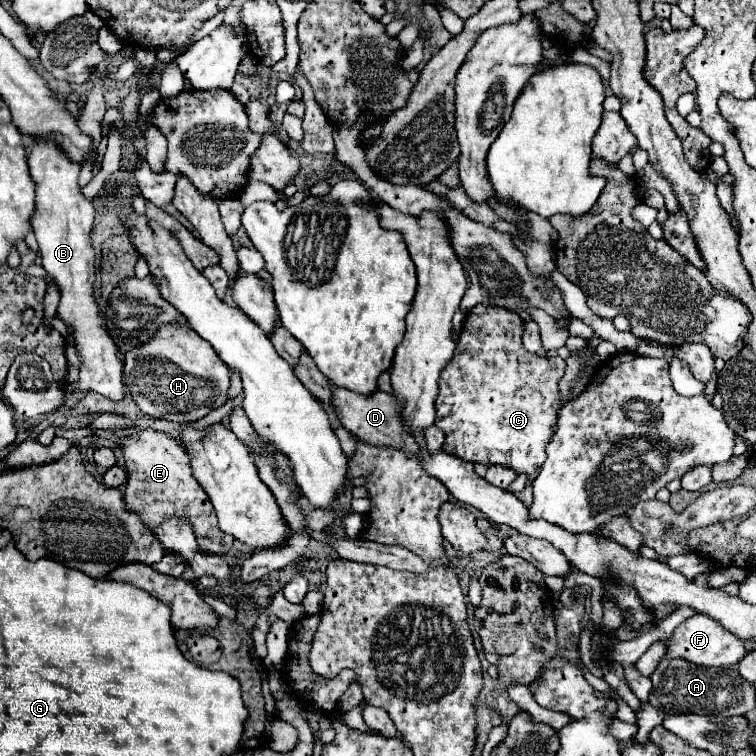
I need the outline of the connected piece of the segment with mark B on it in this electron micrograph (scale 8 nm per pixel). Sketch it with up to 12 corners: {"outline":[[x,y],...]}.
{"outline":[[30,141],[42,267],[60,291],[80,381],[126,397],[96,301],[94,207],[80,167]]}

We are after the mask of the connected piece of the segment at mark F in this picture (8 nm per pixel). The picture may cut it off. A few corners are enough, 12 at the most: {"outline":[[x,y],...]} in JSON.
{"outline":[[706,615],[680,623],[668,657],[730,667],[744,643]]}

